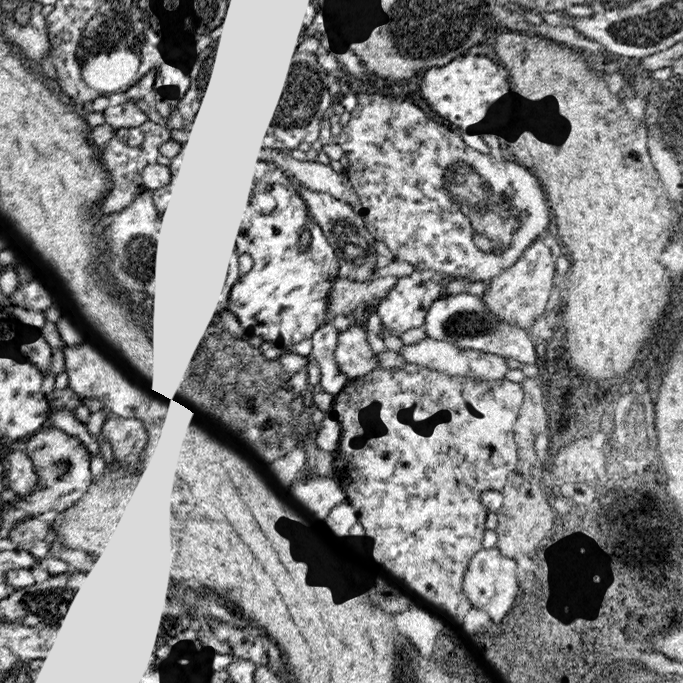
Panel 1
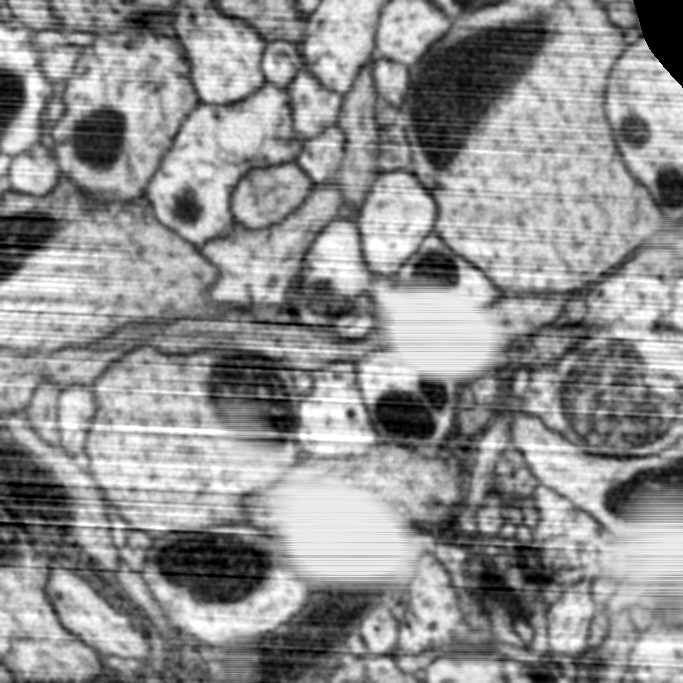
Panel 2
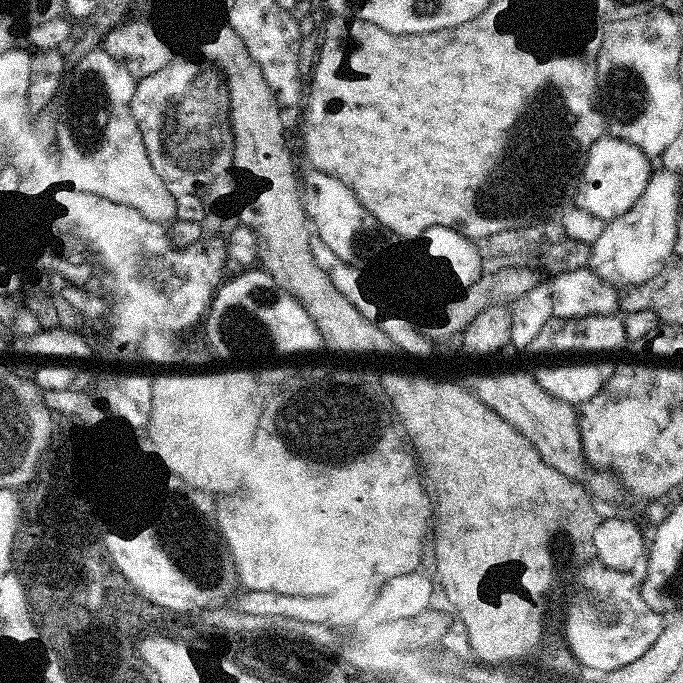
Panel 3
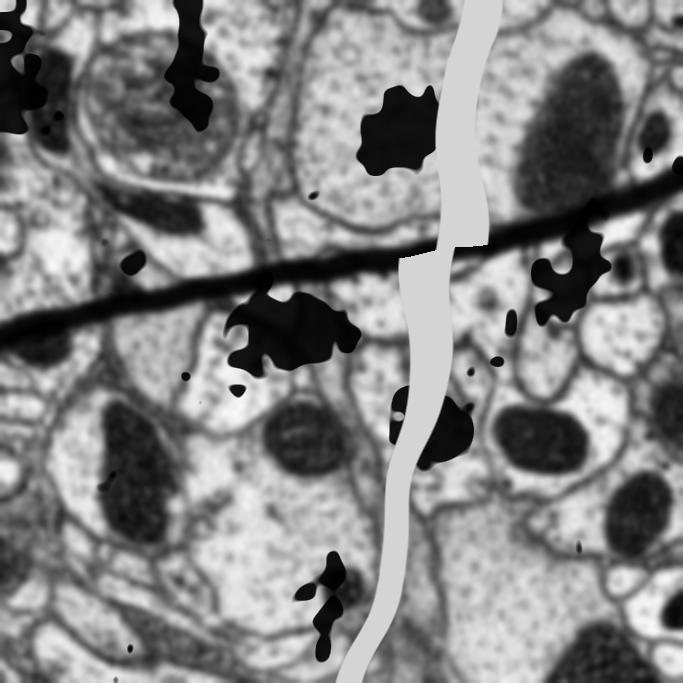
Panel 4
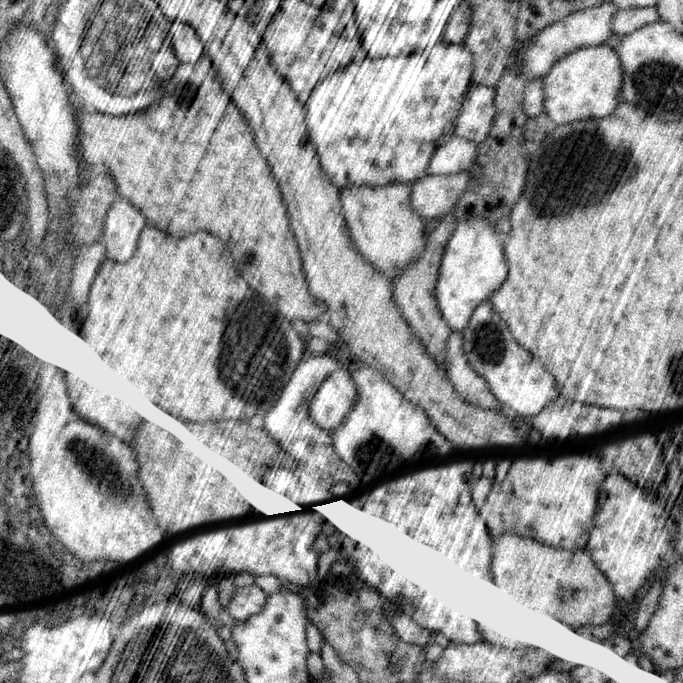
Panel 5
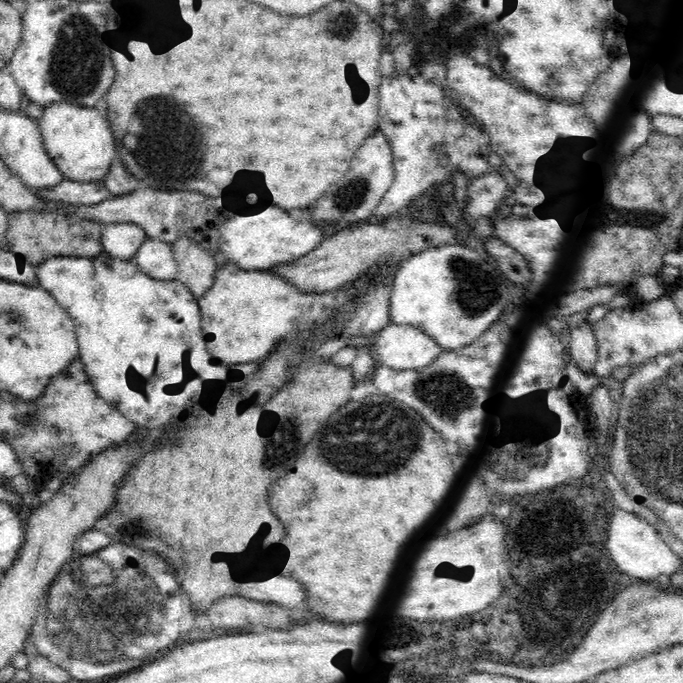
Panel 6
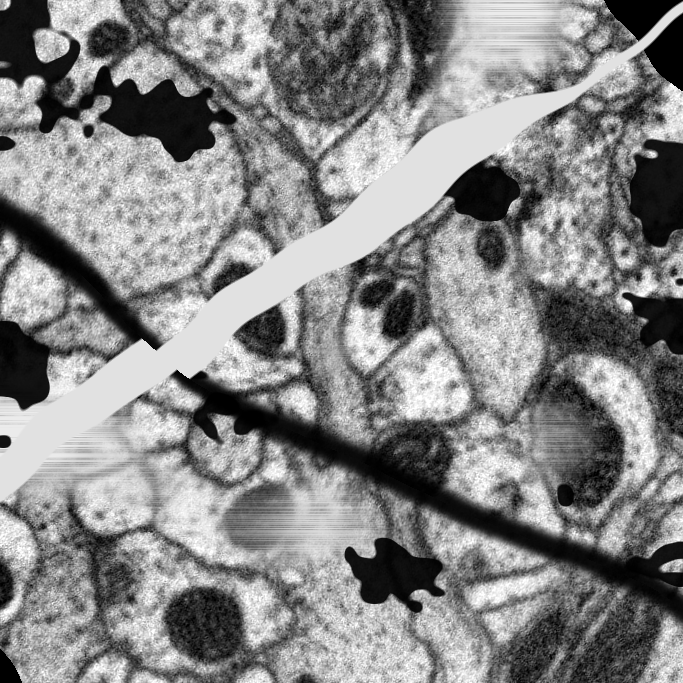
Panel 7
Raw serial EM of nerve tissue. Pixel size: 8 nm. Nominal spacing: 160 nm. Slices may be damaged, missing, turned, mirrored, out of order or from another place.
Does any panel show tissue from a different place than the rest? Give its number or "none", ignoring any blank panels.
1

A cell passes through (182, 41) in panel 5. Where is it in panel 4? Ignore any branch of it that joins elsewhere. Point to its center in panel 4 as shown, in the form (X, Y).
(620, 580)

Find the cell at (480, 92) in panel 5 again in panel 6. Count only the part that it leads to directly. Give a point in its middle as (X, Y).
(121, 241)

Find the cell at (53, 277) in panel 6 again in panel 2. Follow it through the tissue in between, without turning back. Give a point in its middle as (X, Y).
(216, 145)

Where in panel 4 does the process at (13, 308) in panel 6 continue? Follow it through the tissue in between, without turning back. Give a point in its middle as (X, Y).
(617, 340)

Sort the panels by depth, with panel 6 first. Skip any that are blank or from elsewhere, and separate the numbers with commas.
6, 5, 3, 2, 7, 4

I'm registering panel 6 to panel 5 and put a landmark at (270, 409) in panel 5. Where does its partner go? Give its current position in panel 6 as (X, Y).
(430, 419)

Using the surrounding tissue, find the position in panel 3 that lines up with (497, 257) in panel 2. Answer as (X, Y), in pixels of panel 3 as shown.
(366, 192)

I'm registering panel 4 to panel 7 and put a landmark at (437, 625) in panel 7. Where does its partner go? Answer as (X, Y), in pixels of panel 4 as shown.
(433, 612)

